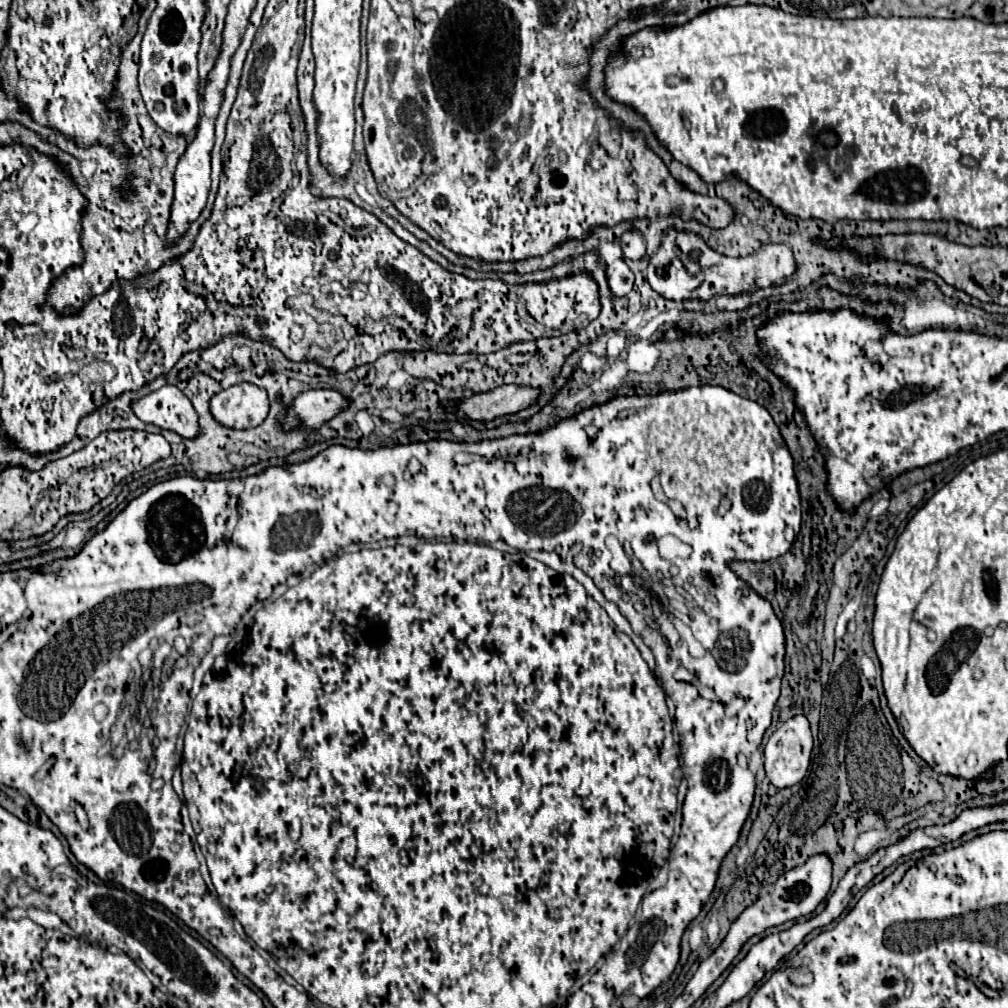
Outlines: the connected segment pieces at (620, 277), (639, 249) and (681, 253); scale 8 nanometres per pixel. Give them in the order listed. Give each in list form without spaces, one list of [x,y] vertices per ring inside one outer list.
[[[616,259],[606,265],[606,277],[608,277],[608,287],[614,297],[622,299],[632,291],[634,285],[634,273],[630,267],[624,263],[624,259]]]
[[[638,231],[624,233],[620,239],[620,245],[622,245],[624,257],[628,257],[628,259],[640,259],[644,255],[644,249],[646,249],[646,243]]]
[[[670,231],[650,259],[650,287],[670,301],[708,301],[718,295],[742,295],[782,285],[794,271],[796,259],[788,245],[764,245],[744,259],[730,259],[712,251],[698,235]]]

